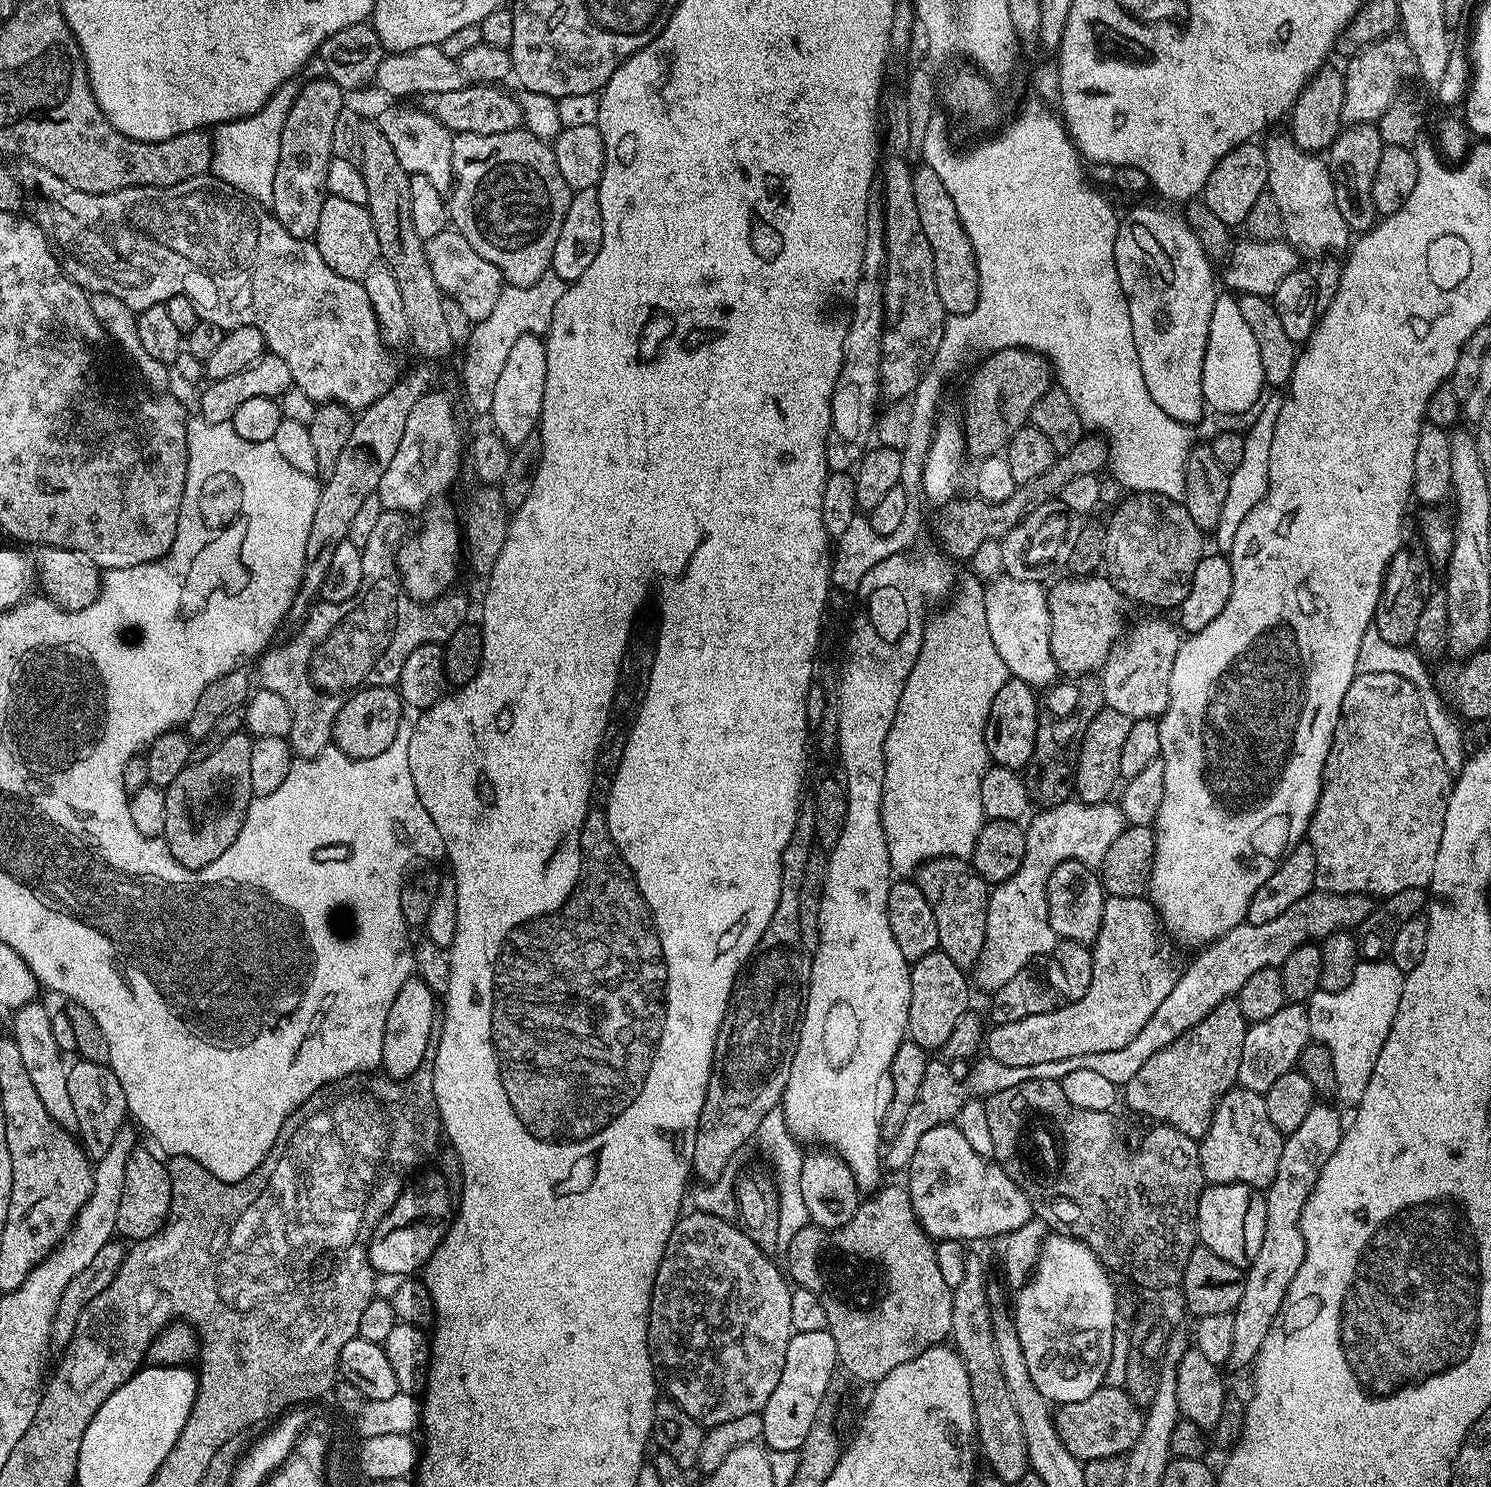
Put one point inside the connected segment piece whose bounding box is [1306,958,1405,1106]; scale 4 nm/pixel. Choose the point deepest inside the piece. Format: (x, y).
(1352, 1023)

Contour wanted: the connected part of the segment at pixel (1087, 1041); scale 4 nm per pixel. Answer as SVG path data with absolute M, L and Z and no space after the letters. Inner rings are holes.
M1108 896L1102 910L1102 926L1098 930L1092 950L1092 981L1090 990L1082 998L1057 1006L1046 1014L1030 1014L1030 1018L1018 1018L1018 1022L992 1024L986 1032L986 1052L1002 1066L1034 1067L1042 1062L1058 1062L1060 1059L1079 1055L1102 1054L1110 1050L1122 1050L1154 1018L1158 1006L1166 1002L1174 983L1172 964L1160 953L1162 925L1151 900L1144 896Z

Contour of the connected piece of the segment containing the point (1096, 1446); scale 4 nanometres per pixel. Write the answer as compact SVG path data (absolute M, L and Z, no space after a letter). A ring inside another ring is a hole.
M1098 1386L1091 1392L1090 1398L1082 1398L1082 1402L1065 1404L1055 1413L1056 1429L1070 1454L1081 1462L1123 1457L1142 1434L1144 1426L1144 1412L1128 1397L1123 1387L1108 1388Z

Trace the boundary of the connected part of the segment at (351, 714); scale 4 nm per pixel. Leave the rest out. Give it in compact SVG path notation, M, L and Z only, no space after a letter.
M395 687L361 688L345 700L342 710L334 718L332 727L332 744L335 751L341 752L349 760L378 758L394 742L402 726L400 715L406 712L399 691Z

